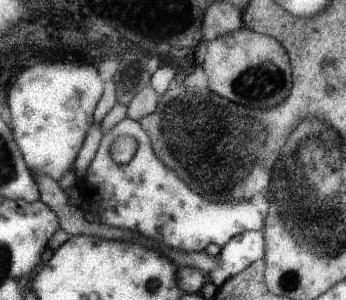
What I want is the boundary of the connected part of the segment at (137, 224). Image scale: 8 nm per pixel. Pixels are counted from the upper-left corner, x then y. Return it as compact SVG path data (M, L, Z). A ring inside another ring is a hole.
M123 119L116 126L113 126L109 132L102 134L99 148L97 149L93 162L89 164L88 172L77 181L77 187L82 194L82 200L93 204L97 208L99 223L115 228L125 228L131 232L137 232L149 240L155 240L161 246L169 246L173 250L183 250L183 252L203 252L211 242L223 248L227 242L233 240L238 234L247 231L263 232L263 214L259 208L251 202L213 202L199 196L193 192L171 168L167 168L159 160L157 152L154 150L153 142L147 134L142 123ZM119 136L133 136L138 142L138 148L135 155L127 163L116 163L111 159L111 144Z

